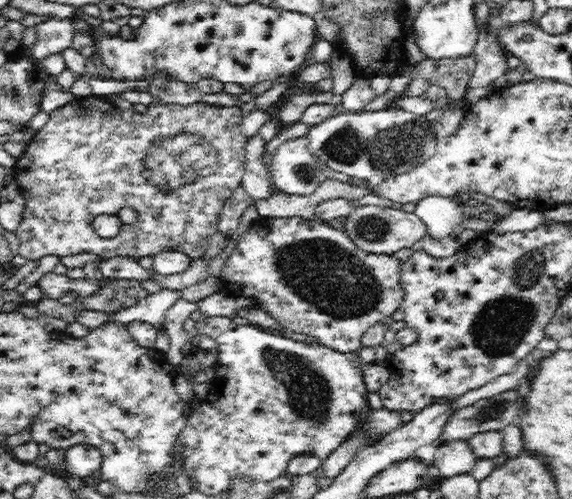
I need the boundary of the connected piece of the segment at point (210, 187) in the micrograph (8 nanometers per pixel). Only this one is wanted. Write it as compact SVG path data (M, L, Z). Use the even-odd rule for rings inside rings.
M97 97L78 99L73 105L65 105L52 111L51 120L46 123L39 131L32 144L27 147L17 162L16 182L19 189L26 192L28 196L28 206L24 217L24 222L18 227L16 235L20 240L18 255L22 255L30 261L40 261L44 257L68 257L68 255L78 255L78 253L95 253L103 258L114 257L117 255L130 255L141 258L145 255L155 256L170 250L180 250L195 259L201 259L205 254L210 235L217 232L219 228L218 217L224 203L232 197L234 190L241 187L241 179L245 168L245 147L246 139L240 136L238 124L245 117L246 113L237 106L214 107L209 104L199 102L192 108L182 108L180 106L158 106L156 102L150 105L148 112L140 114L134 111L122 111L110 100ZM124 209L136 211L136 221L134 223L124 223L121 230L111 238L103 238L96 233L94 219L100 215L120 215Z

